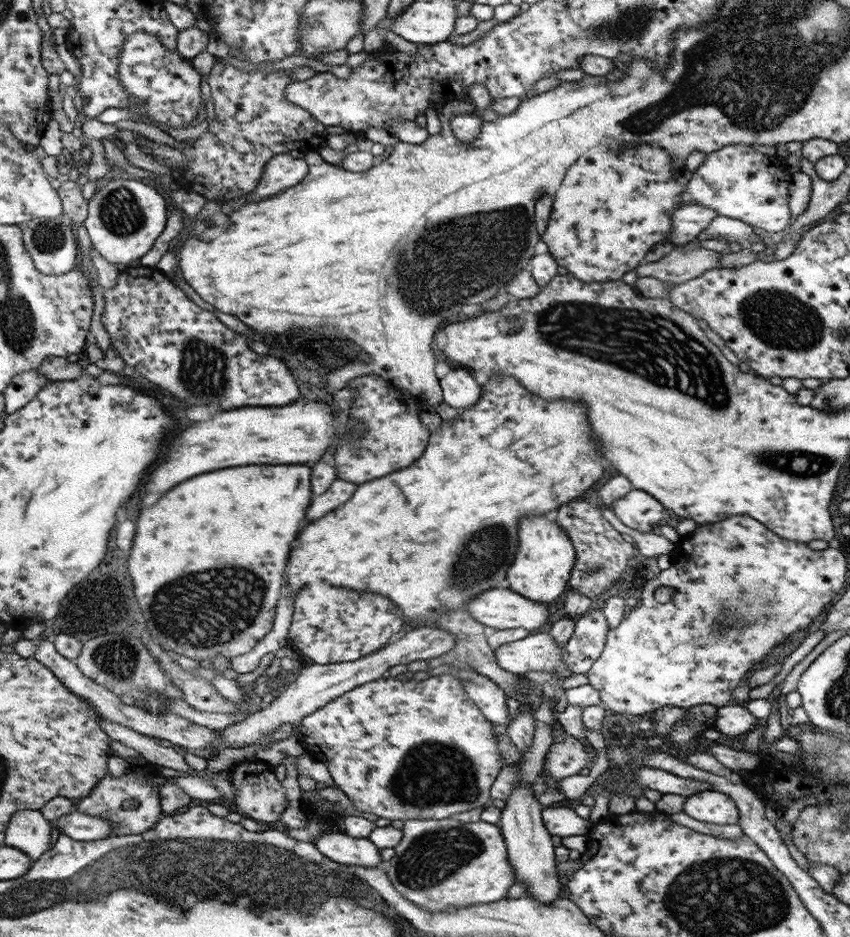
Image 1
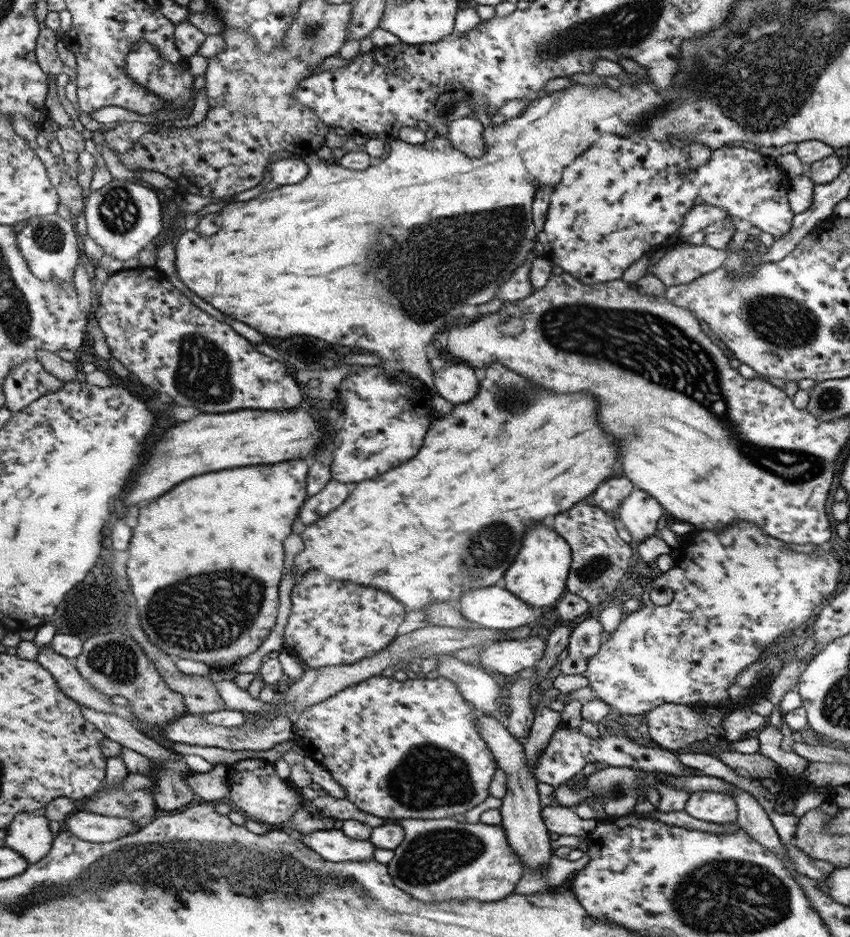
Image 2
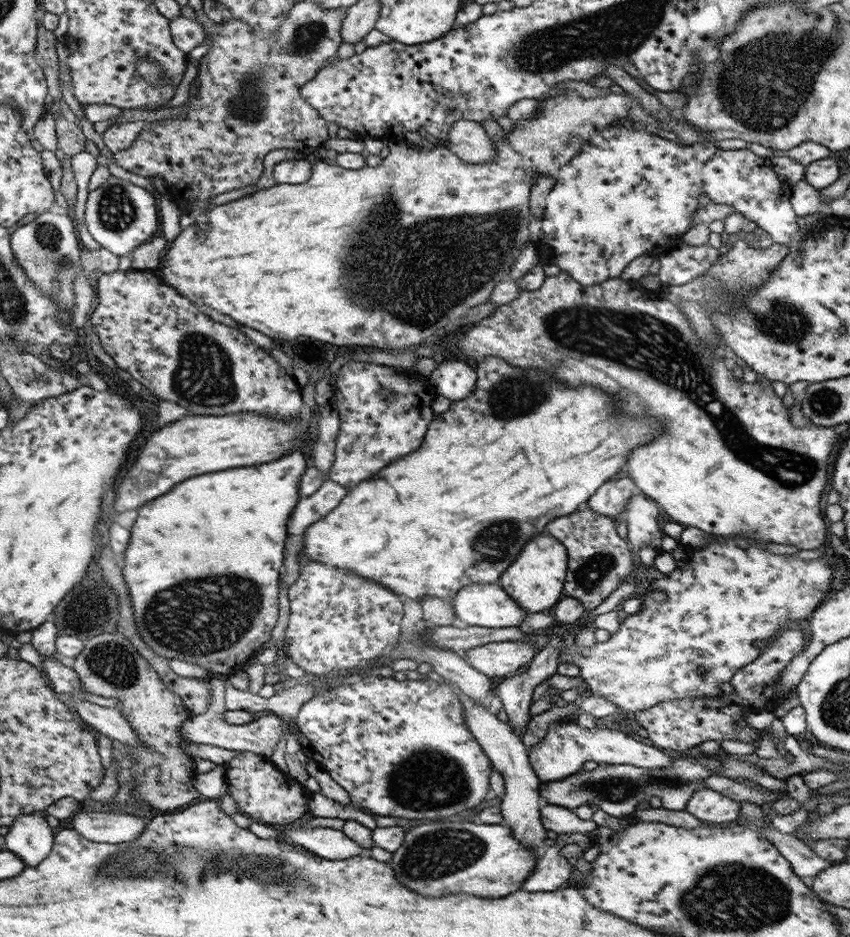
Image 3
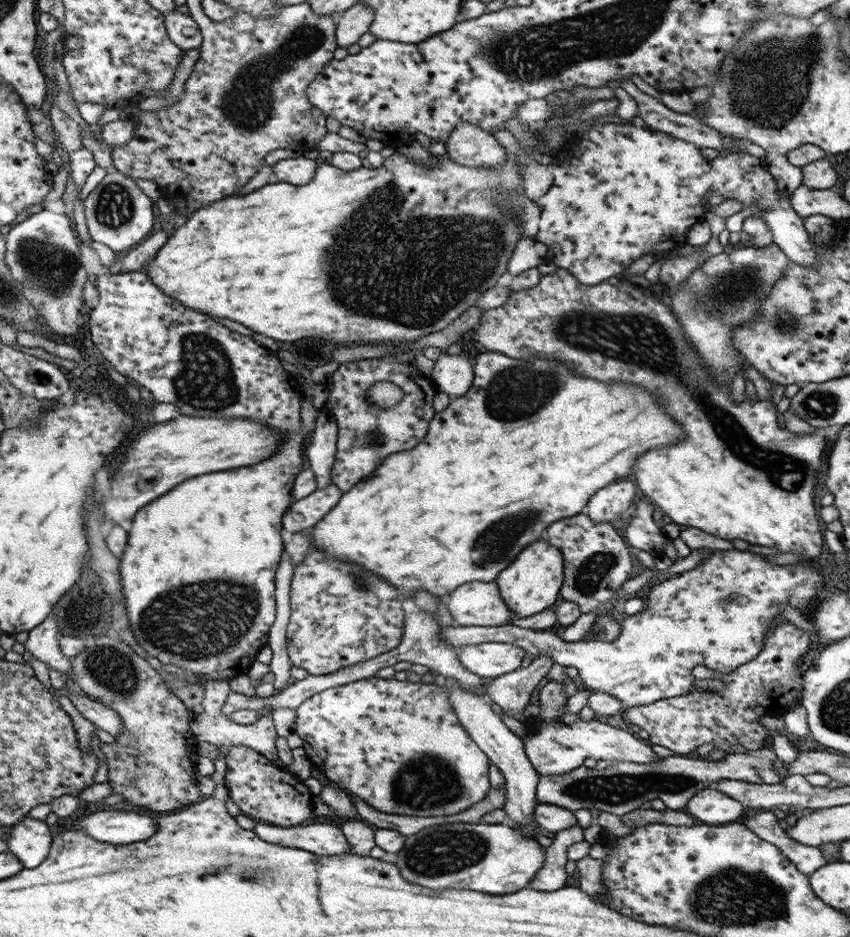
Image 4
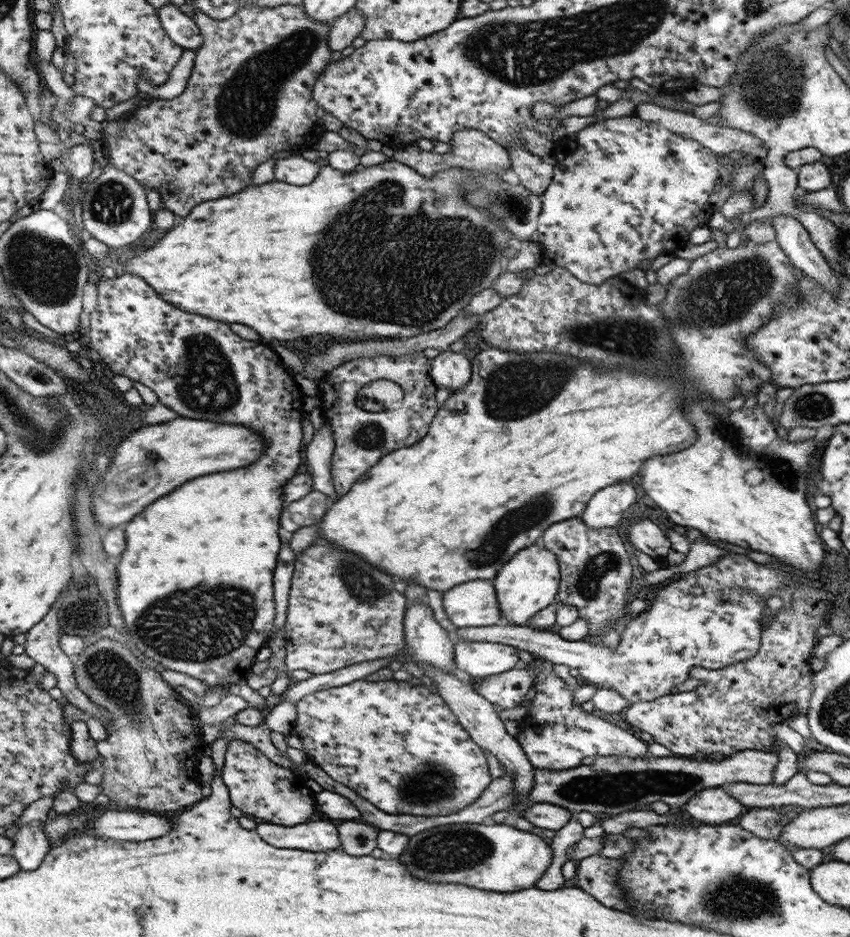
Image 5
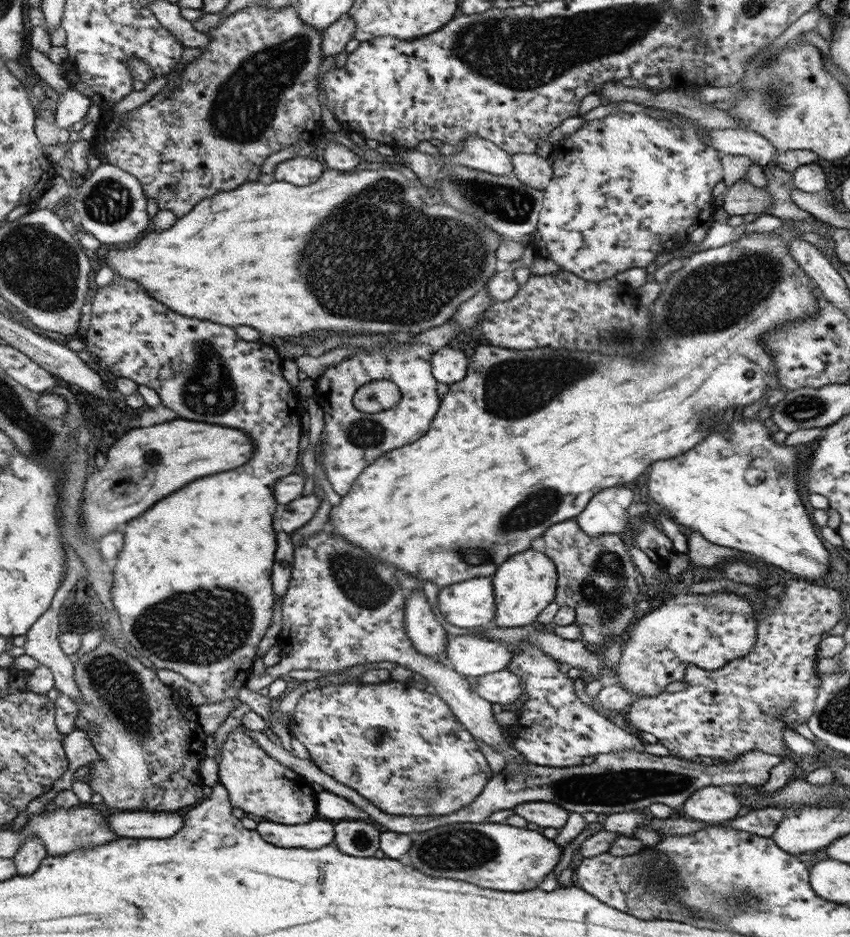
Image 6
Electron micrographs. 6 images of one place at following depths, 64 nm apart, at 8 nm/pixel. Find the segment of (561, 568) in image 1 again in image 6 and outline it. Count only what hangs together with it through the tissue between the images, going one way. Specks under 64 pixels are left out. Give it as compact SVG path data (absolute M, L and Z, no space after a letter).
M533 548L514 554L503 562L494 573L493 592L495 597L495 618L493 625L498 628L530 628L538 616L556 597L557 570L546 554Z

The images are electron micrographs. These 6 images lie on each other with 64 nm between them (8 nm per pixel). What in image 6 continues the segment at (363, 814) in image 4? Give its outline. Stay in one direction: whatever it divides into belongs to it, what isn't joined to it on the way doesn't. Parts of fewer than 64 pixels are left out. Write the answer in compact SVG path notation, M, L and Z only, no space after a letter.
M248 730L252 739L274 757L278 762L284 763L290 770L309 778L310 782L321 784L328 792L333 792L353 802L358 808L370 815L375 825L381 830L392 831L402 834L409 832L426 832L456 823L484 823L493 812L498 810L513 809L518 804L526 802L551 802L568 810L569 813L596 812L598 814L616 814L618 812L632 812L646 808L651 804L666 804L674 809L702 786L724 786L724 784L750 784L751 786L764 785L771 777L771 772L778 764L782 764L782 757L774 756L760 751L740 754L734 762L727 764L714 764L705 761L697 764L688 759L680 759L673 756L655 756L632 749L624 749L611 753L602 753L595 756L591 764L570 767L544 766L534 761L506 762L503 771L493 773L492 778L484 785L484 789L469 805L462 807L456 812L444 816L394 816L382 812L369 800L360 796L356 790L334 780L330 775L322 772L310 759L300 759L295 754L272 742L264 732Z

